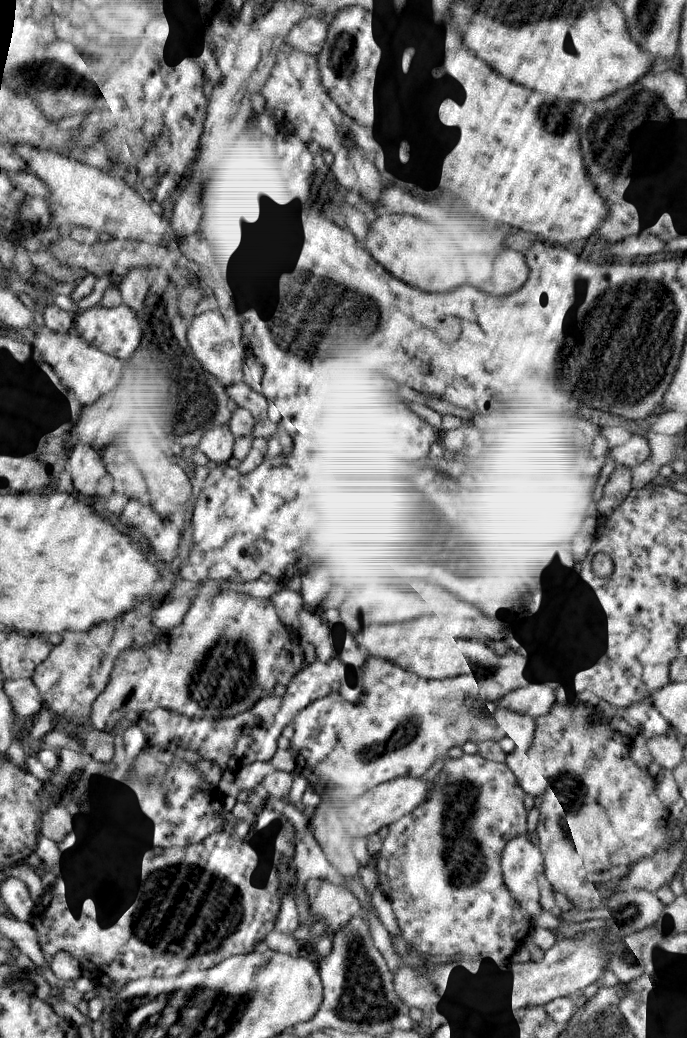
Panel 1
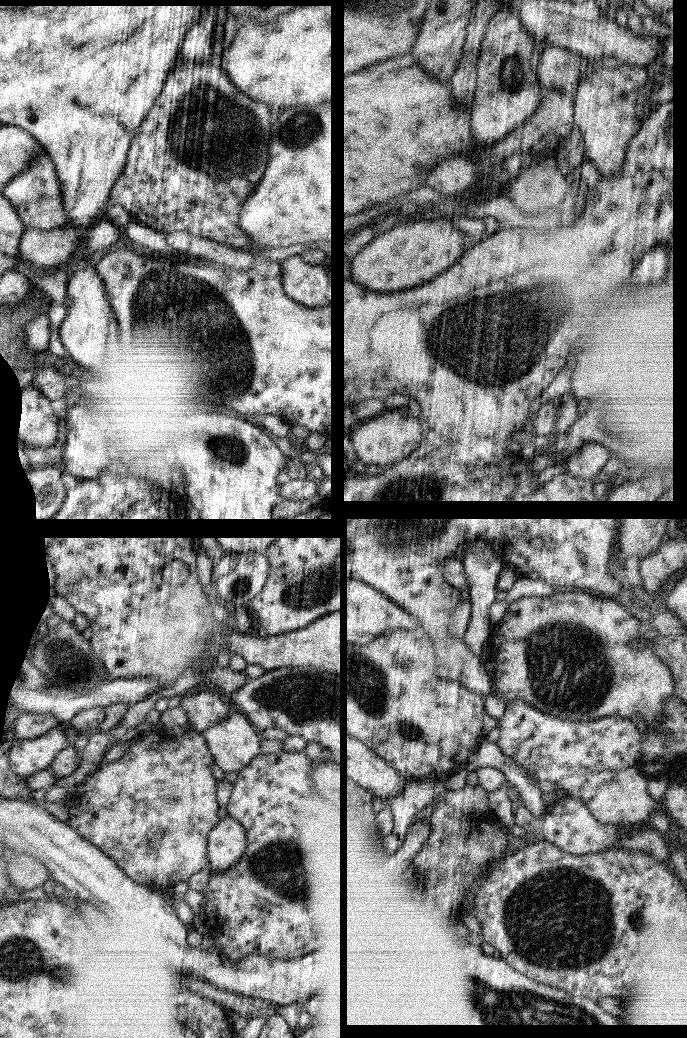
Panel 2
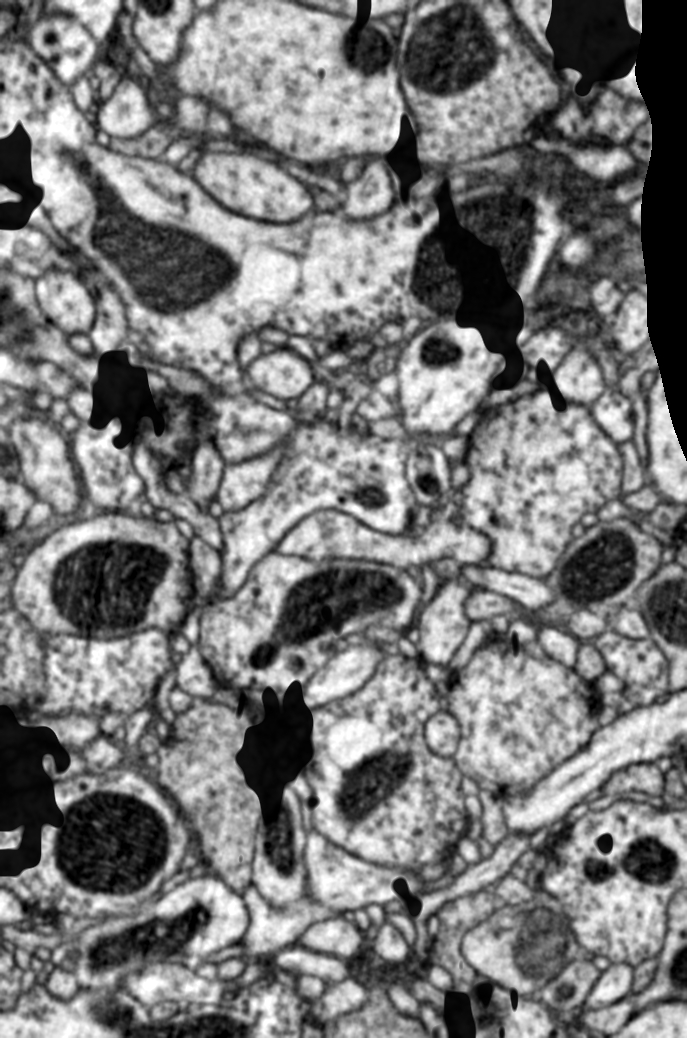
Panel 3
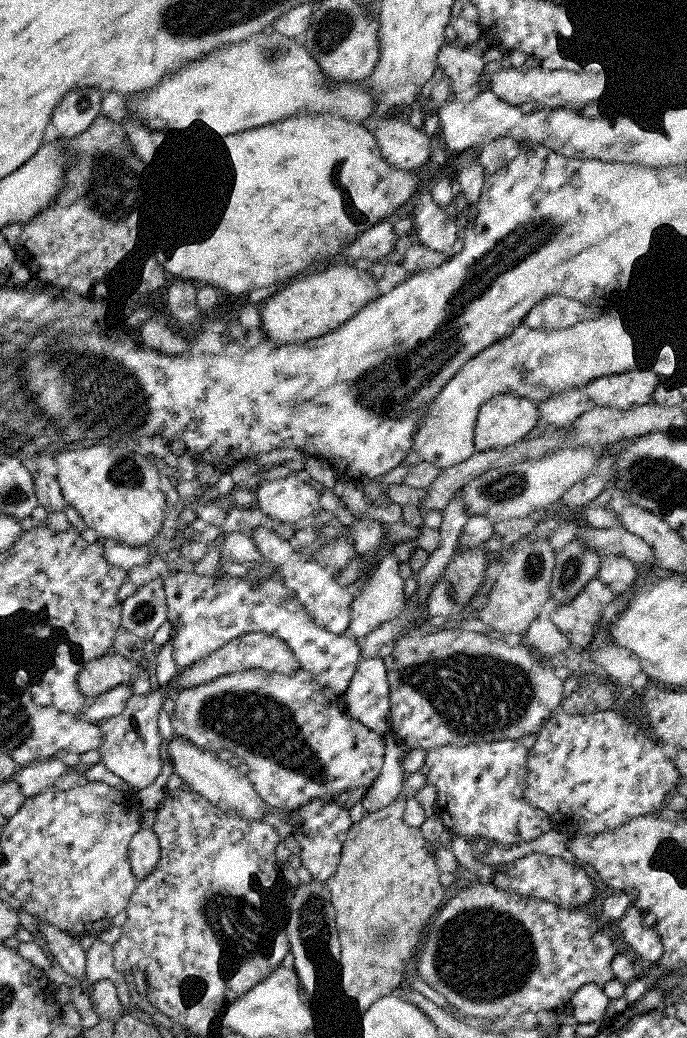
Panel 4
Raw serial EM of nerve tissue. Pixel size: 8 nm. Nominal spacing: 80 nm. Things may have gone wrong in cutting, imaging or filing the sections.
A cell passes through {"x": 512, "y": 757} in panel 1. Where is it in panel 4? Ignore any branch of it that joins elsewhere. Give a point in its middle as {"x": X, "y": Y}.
{"x": 131, "y": 748}

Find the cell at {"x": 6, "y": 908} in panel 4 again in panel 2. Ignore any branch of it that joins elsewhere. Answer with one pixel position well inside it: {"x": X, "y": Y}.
{"x": 24, "y": 871}

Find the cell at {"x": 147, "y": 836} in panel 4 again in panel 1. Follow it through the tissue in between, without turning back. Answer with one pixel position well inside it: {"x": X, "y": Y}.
{"x": 522, "y": 868}

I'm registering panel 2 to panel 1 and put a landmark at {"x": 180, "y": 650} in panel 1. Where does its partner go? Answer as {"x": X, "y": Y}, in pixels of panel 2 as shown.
{"x": 608, "y": 663}

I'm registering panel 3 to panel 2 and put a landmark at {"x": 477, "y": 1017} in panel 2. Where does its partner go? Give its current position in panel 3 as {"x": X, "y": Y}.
{"x": 193, "y": 943}

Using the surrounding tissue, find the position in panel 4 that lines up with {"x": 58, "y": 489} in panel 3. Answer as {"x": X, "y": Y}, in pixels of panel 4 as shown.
{"x": 517, "y": 598}

